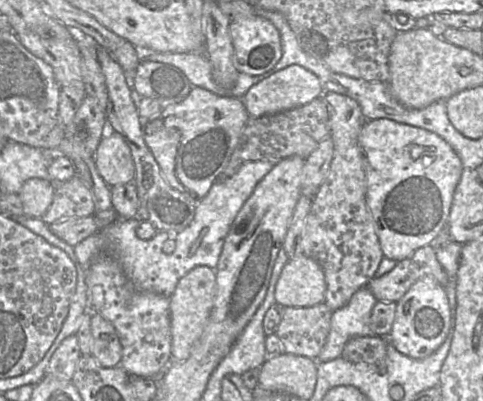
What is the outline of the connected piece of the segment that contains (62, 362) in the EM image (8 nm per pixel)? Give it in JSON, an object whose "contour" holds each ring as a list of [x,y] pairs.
{"contour":[[[68,336],[52,355],[47,374],[61,381],[72,381],[81,356],[77,336]]]}

